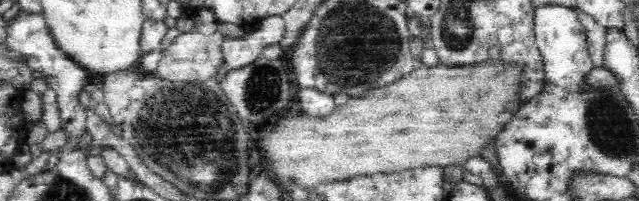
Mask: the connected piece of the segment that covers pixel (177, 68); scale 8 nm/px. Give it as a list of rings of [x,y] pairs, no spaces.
[[[197,30],[180,34],[166,49],[162,50],[162,58],[154,74],[172,82],[178,80],[196,82],[214,77],[225,62],[220,46],[210,42],[208,37],[208,35],[201,34]]]

